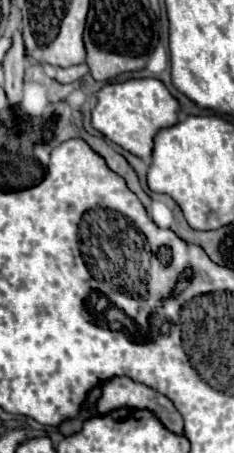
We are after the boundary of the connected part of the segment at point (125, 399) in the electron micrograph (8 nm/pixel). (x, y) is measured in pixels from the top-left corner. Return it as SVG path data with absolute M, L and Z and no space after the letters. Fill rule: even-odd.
M111 377L109 381L105 381L101 385L101 397L95 407L101 415L119 407L149 409L163 421L167 429L171 429L173 433L183 433L183 417L179 415L175 405L159 391L143 383L135 383L127 377Z

